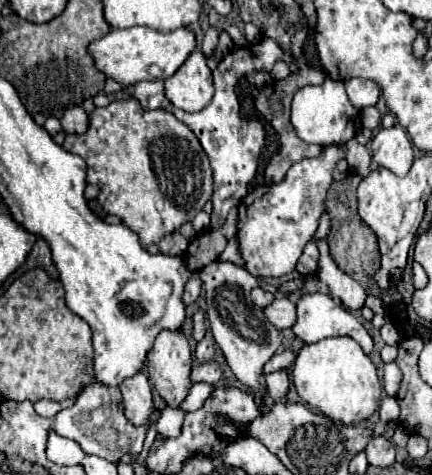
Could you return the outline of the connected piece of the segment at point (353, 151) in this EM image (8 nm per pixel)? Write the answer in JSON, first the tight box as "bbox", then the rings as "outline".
{"bbox":[344,139,370,177],"outline":[[[350,139],[346,145],[344,145],[344,151],[346,151],[346,161],[350,165],[350,169],[362,177],[366,177],[370,173],[370,151],[360,145],[356,139]]]}

